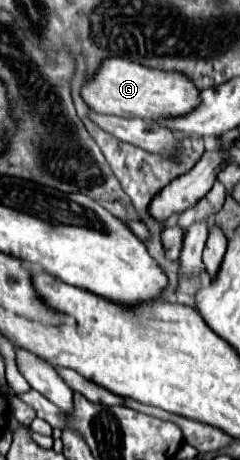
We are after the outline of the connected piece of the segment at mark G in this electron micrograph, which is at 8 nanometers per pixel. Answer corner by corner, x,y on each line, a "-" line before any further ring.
109,57
101,63
101,69
93,79
85,83
81,89
85,103
101,115
115,117
141,117
153,121
165,121
173,117
183,117
191,113
199,103
199,89
193,81
179,71
161,71
151,69
141,63
129,61
125,57

